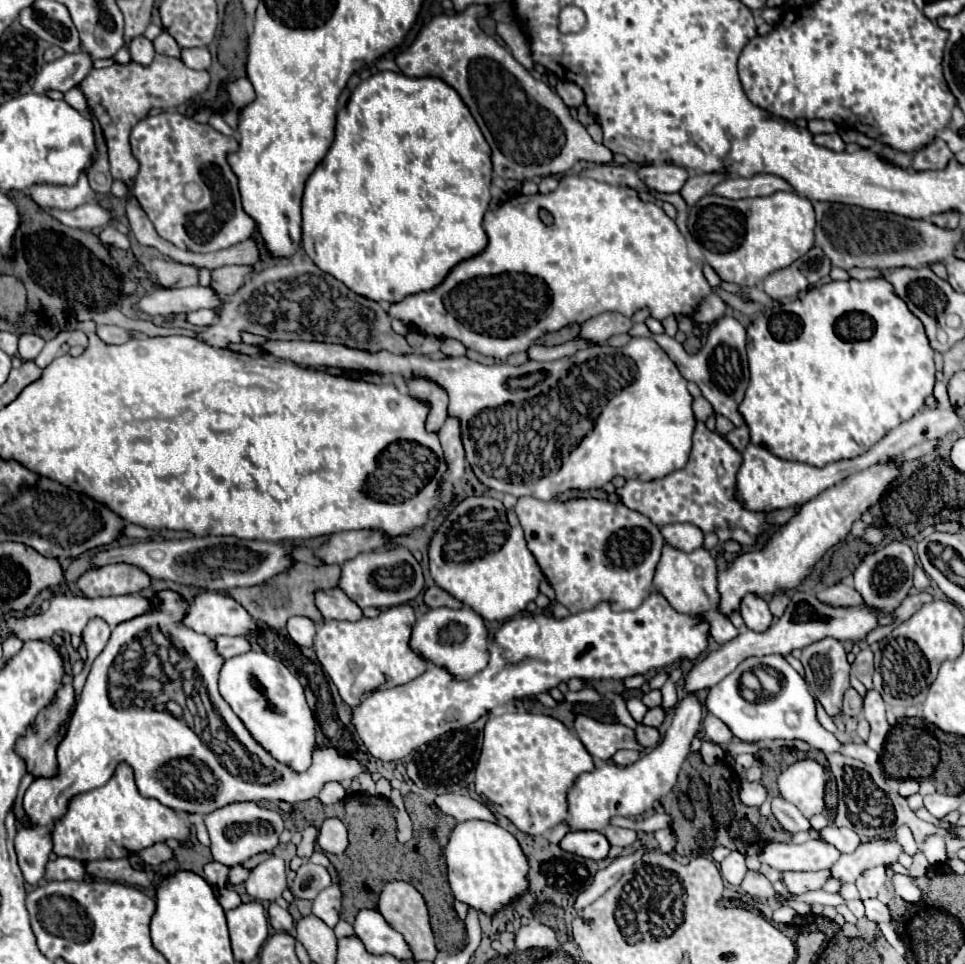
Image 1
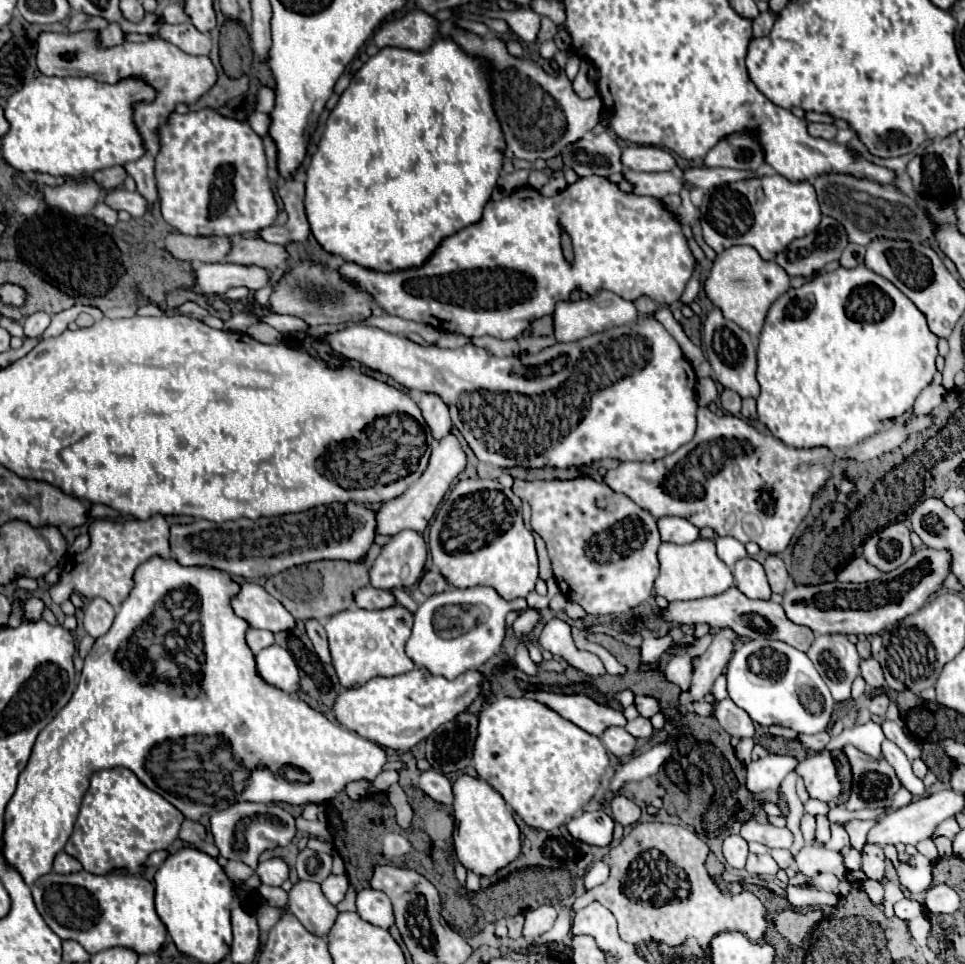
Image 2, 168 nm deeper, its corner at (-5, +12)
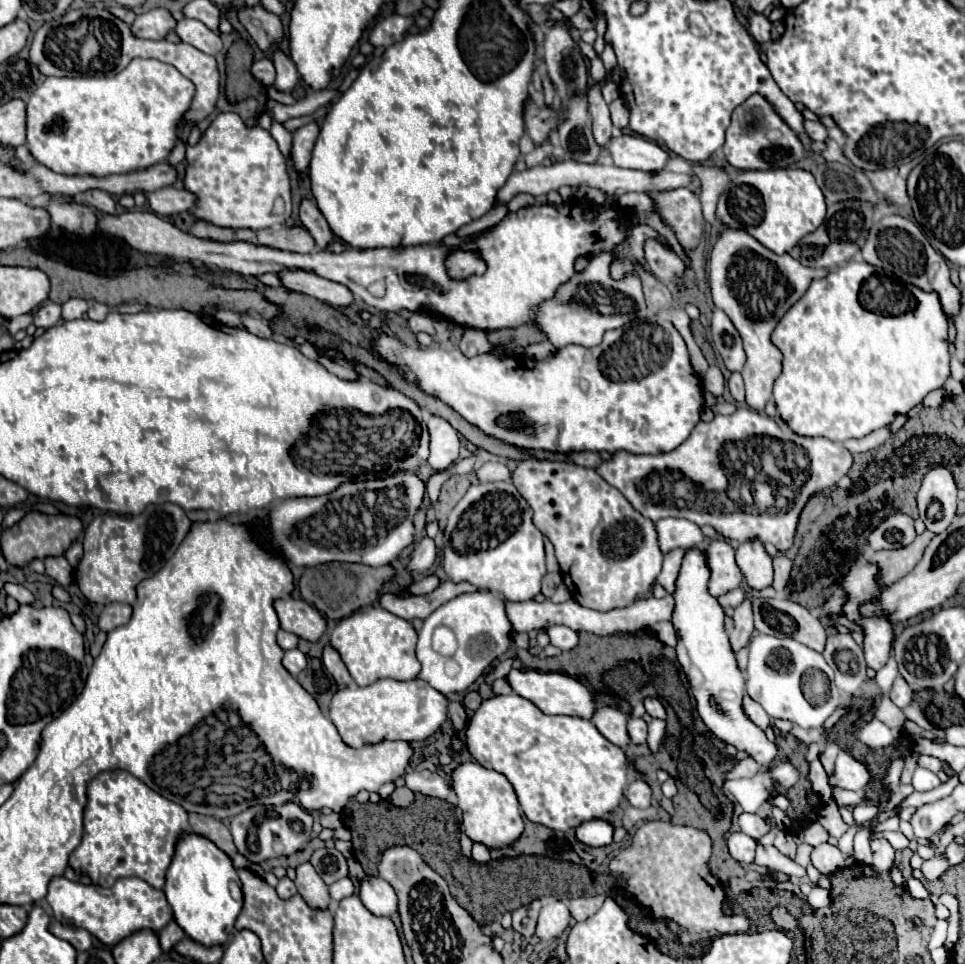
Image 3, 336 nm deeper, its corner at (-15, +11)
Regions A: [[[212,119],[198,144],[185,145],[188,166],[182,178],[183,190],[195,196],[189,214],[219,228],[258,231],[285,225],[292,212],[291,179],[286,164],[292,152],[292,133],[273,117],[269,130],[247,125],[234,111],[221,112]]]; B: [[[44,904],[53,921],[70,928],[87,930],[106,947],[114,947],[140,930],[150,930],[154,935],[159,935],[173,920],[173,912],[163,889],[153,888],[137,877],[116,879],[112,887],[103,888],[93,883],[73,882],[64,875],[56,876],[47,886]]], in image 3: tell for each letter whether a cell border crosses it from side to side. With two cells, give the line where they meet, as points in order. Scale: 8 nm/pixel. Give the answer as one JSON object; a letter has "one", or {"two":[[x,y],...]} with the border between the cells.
{"A":{"two":[[269,130],[269,133],[276,141],[279,151],[286,158]]},"B":"one"}

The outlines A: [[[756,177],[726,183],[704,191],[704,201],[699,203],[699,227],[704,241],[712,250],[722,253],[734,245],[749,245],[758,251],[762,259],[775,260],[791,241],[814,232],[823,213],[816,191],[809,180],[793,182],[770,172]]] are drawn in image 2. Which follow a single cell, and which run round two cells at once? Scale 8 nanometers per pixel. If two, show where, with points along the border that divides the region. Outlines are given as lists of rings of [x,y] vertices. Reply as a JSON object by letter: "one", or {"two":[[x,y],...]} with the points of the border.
{"A":"one"}

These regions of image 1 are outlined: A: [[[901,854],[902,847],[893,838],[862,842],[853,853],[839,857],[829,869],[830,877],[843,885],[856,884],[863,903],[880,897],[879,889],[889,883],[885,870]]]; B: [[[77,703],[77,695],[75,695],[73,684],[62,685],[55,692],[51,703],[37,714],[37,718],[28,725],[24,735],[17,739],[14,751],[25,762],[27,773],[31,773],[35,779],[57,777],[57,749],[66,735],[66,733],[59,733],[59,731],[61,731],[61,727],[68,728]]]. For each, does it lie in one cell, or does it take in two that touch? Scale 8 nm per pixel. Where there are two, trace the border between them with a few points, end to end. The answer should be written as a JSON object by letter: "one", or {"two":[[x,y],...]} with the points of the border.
{"A":{"two":[[886,867],[879,865],[865,870],[856,879],[856,883]]},"B":"one"}

